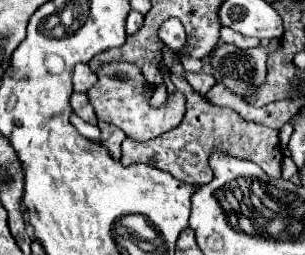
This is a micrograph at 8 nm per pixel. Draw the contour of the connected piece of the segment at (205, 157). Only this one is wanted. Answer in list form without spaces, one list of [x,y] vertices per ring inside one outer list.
[[[171,74],[171,82],[187,98],[187,112],[185,112],[181,126],[165,132],[159,138],[147,140],[147,142],[135,142],[131,138],[125,138],[121,144],[121,150],[123,150],[121,164],[123,166],[147,164],[151,168],[169,172],[171,176],[175,176],[181,182],[187,182],[193,186],[203,186],[203,184],[209,184],[213,180],[209,156],[211,156],[211,152],[219,150],[219,152],[225,152],[229,156],[259,164],[273,178],[281,176],[283,154],[279,148],[279,132],[277,130],[271,130],[271,128],[255,124],[255,122],[247,122],[233,108],[219,108],[219,106],[209,104],[201,94],[197,94],[187,84],[187,80],[183,76]]]

